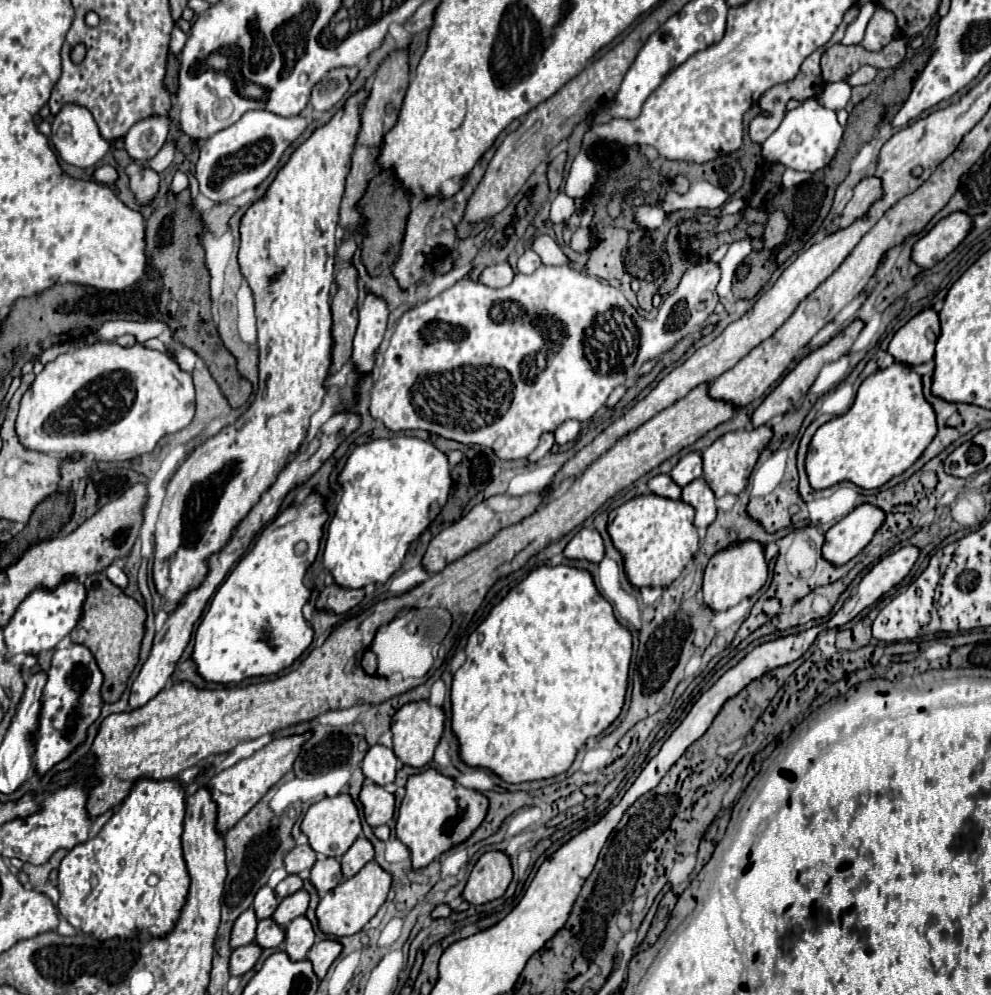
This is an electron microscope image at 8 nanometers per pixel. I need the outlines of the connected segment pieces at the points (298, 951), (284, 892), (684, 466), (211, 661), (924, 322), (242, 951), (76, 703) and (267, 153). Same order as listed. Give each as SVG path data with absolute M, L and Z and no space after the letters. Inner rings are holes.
M301 915L297 919L293 919L287 925L287 935L285 935L285 951L293 961L301 961L307 957L309 949L315 943L315 931L311 921Z
M289 875L287 879L283 879L277 887L275 887L275 893L279 897L287 897L287 895L293 895L295 891L299 891L303 887L303 879L299 875Z
M695 451L679 459L679 463L671 471L671 477L679 487L685 487L693 479L701 477L701 473L703 473L703 459L701 459L701 453Z
M317 491L309 493L301 505L285 507L255 539L255 545L241 561L233 567L233 571L225 577L221 587L215 591L205 617L195 631L195 647L191 659L195 663L195 671L207 683L241 683L249 677L267 677L277 675L283 669L291 667L295 659L311 645L313 641L313 627L303 617L303 605L311 597L311 589L305 585L307 569L313 565L321 537L323 525L327 523L329 513L325 505L325 497Z
M923 309L893 335L887 351L899 363L921 365L933 359L939 335L941 335L939 313L933 309Z
M249 943L245 947L233 949L231 963L229 963L231 975L245 975L247 971L251 971L261 953L263 953L263 949L257 943Z
M79 643L57 649L51 659L47 687L43 689L43 711L39 719L39 729L35 733L35 769L43 775L55 763L63 761L79 743L85 741L87 727L101 713L101 683L103 673L97 667L93 653Z
M247 111L237 123L211 135L203 143L195 165L199 193L219 205L247 189L255 189L277 167L283 151L305 131L305 127L307 121L299 115L279 117L271 111Z

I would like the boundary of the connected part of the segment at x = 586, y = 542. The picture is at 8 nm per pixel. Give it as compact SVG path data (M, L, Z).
M581 529L565 547L565 557L601 563L605 557L605 545L597 529Z

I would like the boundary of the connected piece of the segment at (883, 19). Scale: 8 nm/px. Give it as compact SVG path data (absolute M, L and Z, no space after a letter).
M877 5L877 11L873 15L873 19L867 25L867 33L863 39L863 47L869 51L879 51L881 47L885 47L893 37L897 35L897 27L895 27L895 15L891 15L891 11L883 9Z

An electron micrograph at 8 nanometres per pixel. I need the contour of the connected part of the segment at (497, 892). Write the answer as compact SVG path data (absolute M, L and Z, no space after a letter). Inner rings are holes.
M487 851L475 863L463 897L471 905L499 899L511 883L511 859L503 851Z

